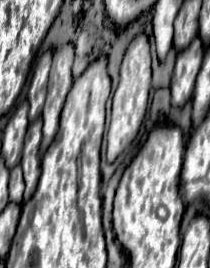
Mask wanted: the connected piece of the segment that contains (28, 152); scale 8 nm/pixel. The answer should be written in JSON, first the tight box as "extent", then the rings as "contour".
{"extent":[23,119,41,203],"contour":[[[37,119],[31,127],[29,127],[29,135],[25,137],[25,149],[23,149],[23,175],[25,175],[25,195],[23,201],[27,203],[35,189],[37,189],[37,181],[41,175],[41,157],[39,157],[39,145],[41,145],[41,119]]]}

